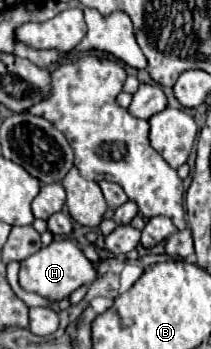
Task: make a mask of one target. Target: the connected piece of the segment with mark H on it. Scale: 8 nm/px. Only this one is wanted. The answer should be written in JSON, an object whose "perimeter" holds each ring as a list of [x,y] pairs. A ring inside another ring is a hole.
{"perimeter":[[[57,238],[47,248],[41,248],[35,256],[29,256],[27,260],[23,260],[21,272],[19,272],[19,284],[25,290],[37,292],[39,296],[43,296],[51,302],[69,298],[71,292],[75,292],[81,286],[89,286],[95,280],[97,280],[95,264],[81,252],[79,246],[75,246],[67,238]]]}

